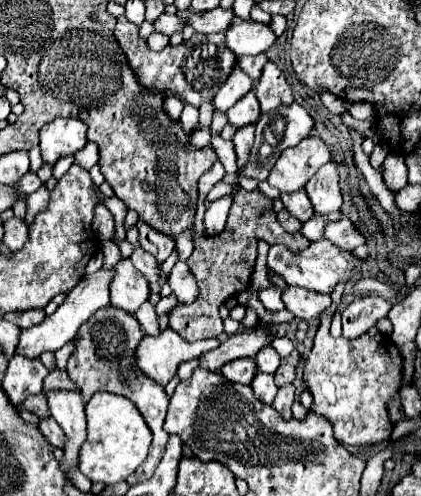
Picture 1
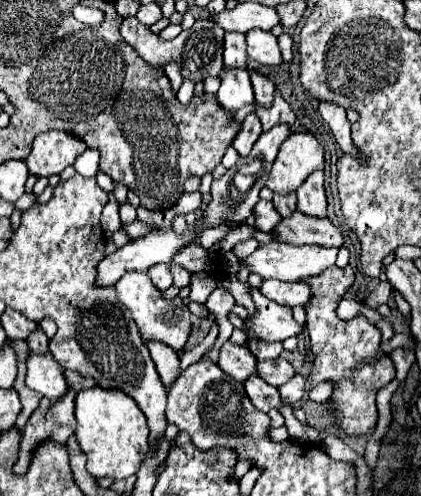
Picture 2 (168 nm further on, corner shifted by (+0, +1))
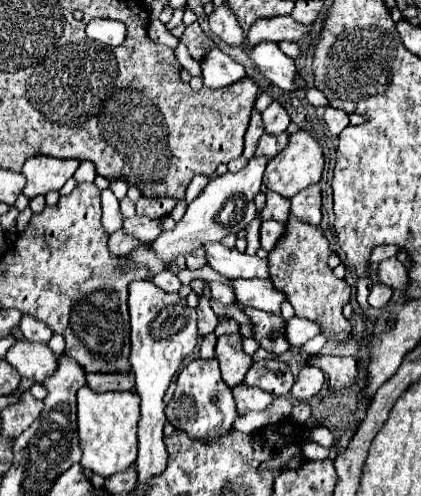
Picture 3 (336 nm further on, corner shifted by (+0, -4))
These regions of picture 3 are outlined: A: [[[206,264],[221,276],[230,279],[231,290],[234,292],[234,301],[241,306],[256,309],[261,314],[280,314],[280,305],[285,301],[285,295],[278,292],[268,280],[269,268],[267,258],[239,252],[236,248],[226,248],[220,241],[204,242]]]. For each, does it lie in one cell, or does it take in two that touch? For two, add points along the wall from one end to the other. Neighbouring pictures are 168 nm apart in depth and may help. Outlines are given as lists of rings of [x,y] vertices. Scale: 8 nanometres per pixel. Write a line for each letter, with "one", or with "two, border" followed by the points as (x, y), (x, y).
A: two, border (230, 279), (237, 277), (267, 279)

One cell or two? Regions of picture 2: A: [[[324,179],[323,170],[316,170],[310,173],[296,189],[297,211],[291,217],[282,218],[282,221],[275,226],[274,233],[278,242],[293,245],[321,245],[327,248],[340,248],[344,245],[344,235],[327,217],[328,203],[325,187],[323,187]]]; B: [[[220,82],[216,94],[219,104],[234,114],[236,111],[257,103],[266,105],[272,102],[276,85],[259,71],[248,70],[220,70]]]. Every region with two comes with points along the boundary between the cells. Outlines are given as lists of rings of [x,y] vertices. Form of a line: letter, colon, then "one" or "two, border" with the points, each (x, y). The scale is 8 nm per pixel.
A: two, border (297, 211), (318, 217), (326, 216)
B: two, border (250, 73), (249, 77), (255, 101)

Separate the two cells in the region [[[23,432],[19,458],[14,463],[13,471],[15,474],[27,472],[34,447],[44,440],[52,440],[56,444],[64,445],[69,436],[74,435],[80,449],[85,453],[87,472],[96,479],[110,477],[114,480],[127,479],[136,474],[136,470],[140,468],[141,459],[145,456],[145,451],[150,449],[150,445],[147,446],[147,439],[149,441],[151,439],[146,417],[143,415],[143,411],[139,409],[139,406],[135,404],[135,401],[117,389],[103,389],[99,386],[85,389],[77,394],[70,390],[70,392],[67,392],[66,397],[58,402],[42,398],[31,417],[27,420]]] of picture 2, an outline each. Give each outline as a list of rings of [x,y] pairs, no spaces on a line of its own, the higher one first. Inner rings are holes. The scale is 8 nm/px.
[[[95,386],[76,394],[74,414],[77,420],[74,437],[86,456],[87,472],[96,479],[127,479],[136,474],[150,441],[146,417],[135,401],[117,389]]]
[[[70,390],[62,401],[41,399],[25,424],[19,458],[14,463],[15,474],[27,472],[34,447],[44,440],[52,440],[56,444],[64,445],[69,436],[74,435],[77,423],[74,414],[75,396],[76,393]]]

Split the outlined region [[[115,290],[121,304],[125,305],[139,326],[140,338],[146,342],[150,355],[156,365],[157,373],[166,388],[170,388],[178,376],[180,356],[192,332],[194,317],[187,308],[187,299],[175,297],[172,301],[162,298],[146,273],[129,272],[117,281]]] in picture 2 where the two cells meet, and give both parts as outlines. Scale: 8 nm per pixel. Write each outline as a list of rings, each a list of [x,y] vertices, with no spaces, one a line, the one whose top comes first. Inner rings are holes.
[[[129,272],[117,281],[115,290],[121,304],[125,305],[133,316],[136,325],[139,326],[140,338],[143,342],[156,339],[171,350],[181,352],[192,332],[194,317],[187,308],[187,299],[175,297],[172,301],[162,298],[161,292],[155,288],[146,273]]]
[[[156,339],[146,341],[146,347],[156,365],[161,382],[166,388],[170,388],[178,376],[181,353],[171,350],[170,346]]]

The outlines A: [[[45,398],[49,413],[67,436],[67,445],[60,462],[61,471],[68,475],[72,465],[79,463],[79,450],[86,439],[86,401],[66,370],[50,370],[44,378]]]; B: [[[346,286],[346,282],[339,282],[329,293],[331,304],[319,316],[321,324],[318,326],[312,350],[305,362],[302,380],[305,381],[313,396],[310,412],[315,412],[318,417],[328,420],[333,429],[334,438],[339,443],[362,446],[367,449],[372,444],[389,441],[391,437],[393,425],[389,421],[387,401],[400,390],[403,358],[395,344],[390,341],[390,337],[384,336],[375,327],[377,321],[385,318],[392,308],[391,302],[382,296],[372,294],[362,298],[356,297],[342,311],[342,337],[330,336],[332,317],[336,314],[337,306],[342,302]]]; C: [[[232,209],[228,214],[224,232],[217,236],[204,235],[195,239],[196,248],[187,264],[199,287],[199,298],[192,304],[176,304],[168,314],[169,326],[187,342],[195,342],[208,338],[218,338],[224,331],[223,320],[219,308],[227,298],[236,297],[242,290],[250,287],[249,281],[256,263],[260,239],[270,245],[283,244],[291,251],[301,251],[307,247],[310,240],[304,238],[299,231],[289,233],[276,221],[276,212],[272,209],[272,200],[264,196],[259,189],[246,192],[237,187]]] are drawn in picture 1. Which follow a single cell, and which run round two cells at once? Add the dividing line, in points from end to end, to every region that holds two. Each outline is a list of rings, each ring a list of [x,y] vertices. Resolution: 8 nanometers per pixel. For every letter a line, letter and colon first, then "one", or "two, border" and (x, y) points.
A: two, border (77, 389), (51, 389), (45, 393)
B: two, border (374, 327), (367, 329), (354, 338), (342, 337)
C: one

